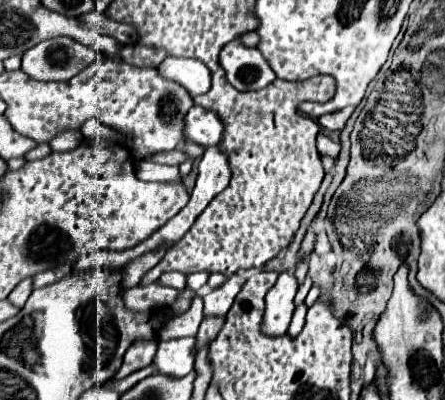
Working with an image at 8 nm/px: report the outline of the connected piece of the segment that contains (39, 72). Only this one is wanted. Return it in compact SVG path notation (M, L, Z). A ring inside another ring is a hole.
M51 38L39 42L35 48L23 54L21 70L33 80L69 80L79 74L83 66L89 66L97 60L93 48L79 44L71 38Z

